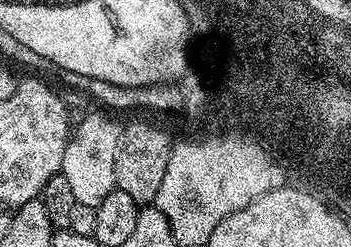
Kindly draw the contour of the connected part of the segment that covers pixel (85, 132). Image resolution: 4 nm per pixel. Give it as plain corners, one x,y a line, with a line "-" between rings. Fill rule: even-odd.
106,112
91,113
79,126
70,130
65,147
65,159
61,170
62,177
67,180
68,187
74,200
81,206
88,205
88,210
94,211
109,195
109,191
116,189
115,184
115,156
119,146
120,122
115,122

